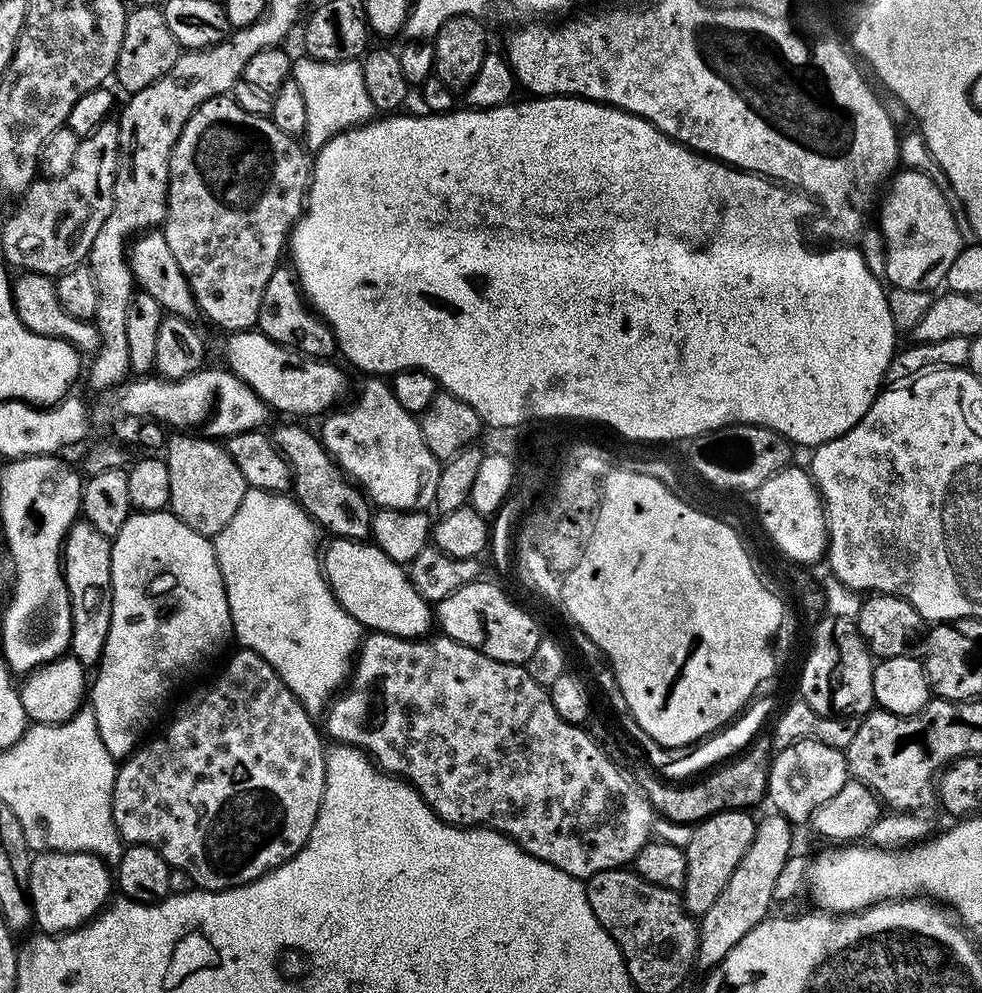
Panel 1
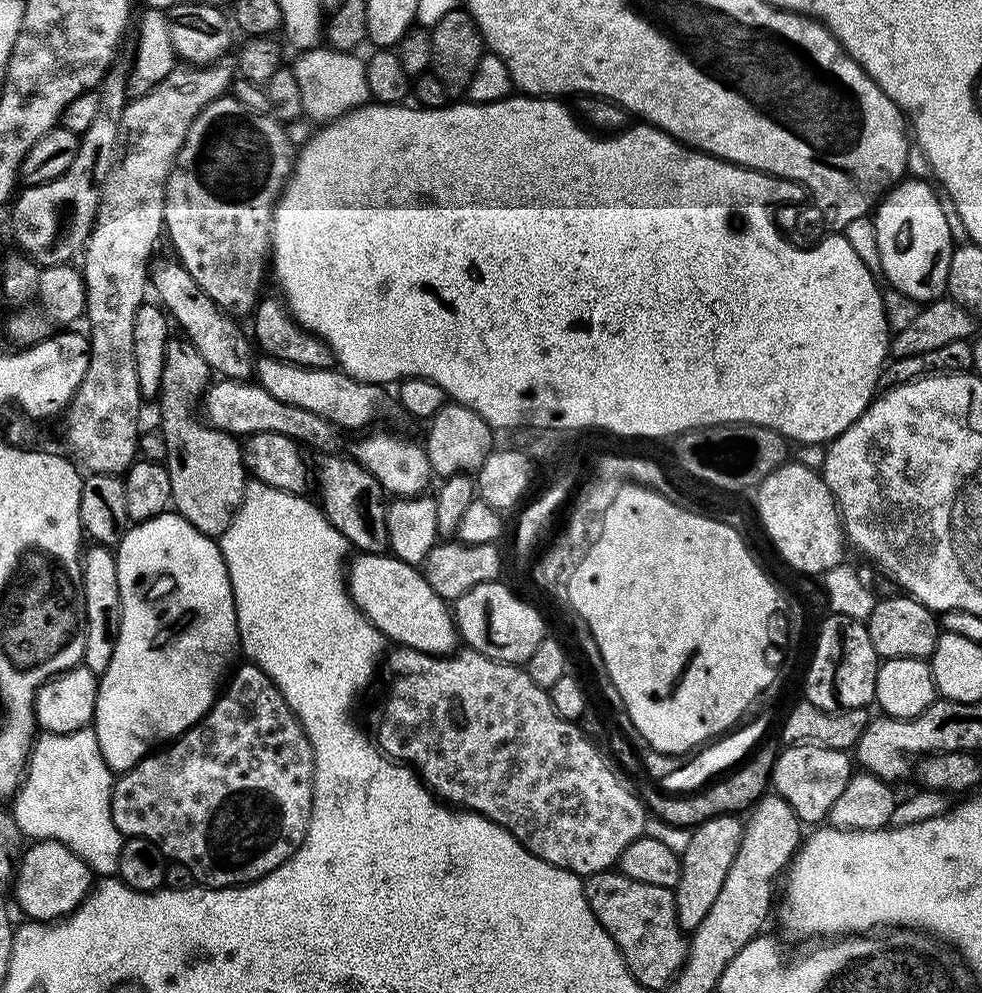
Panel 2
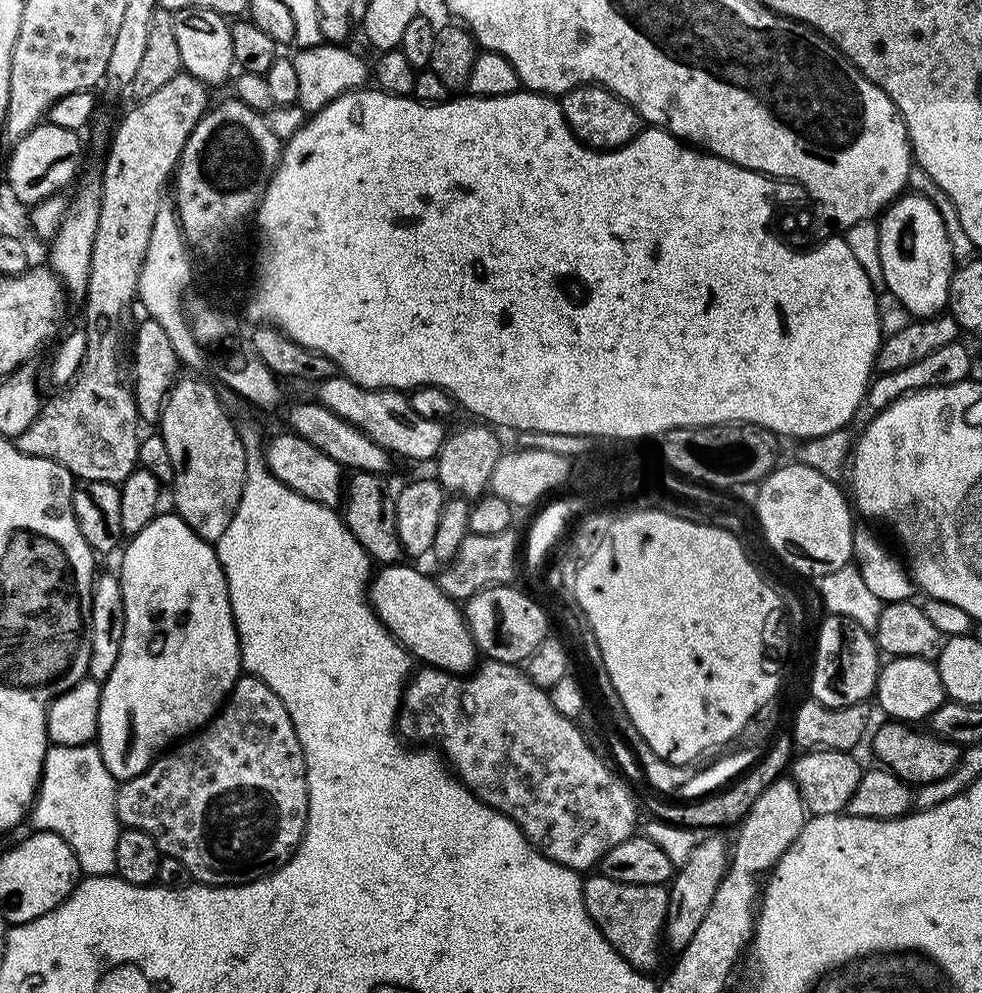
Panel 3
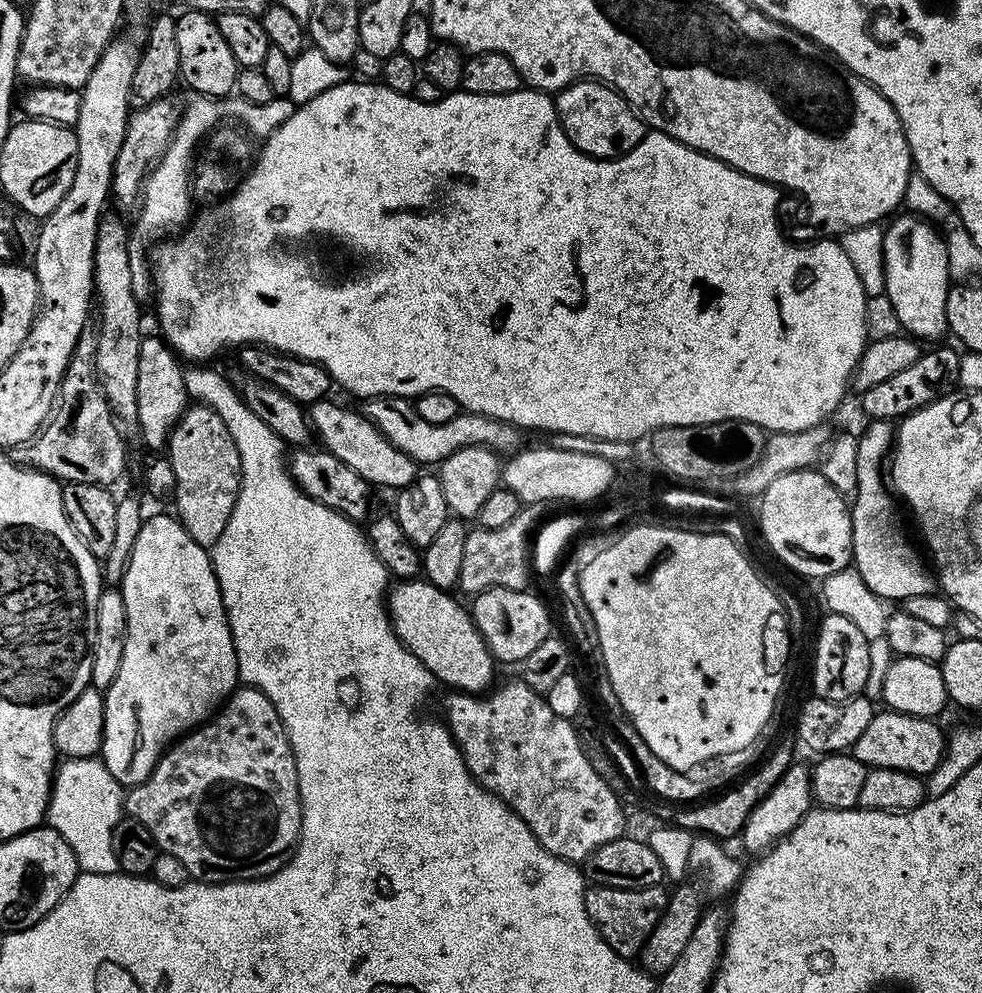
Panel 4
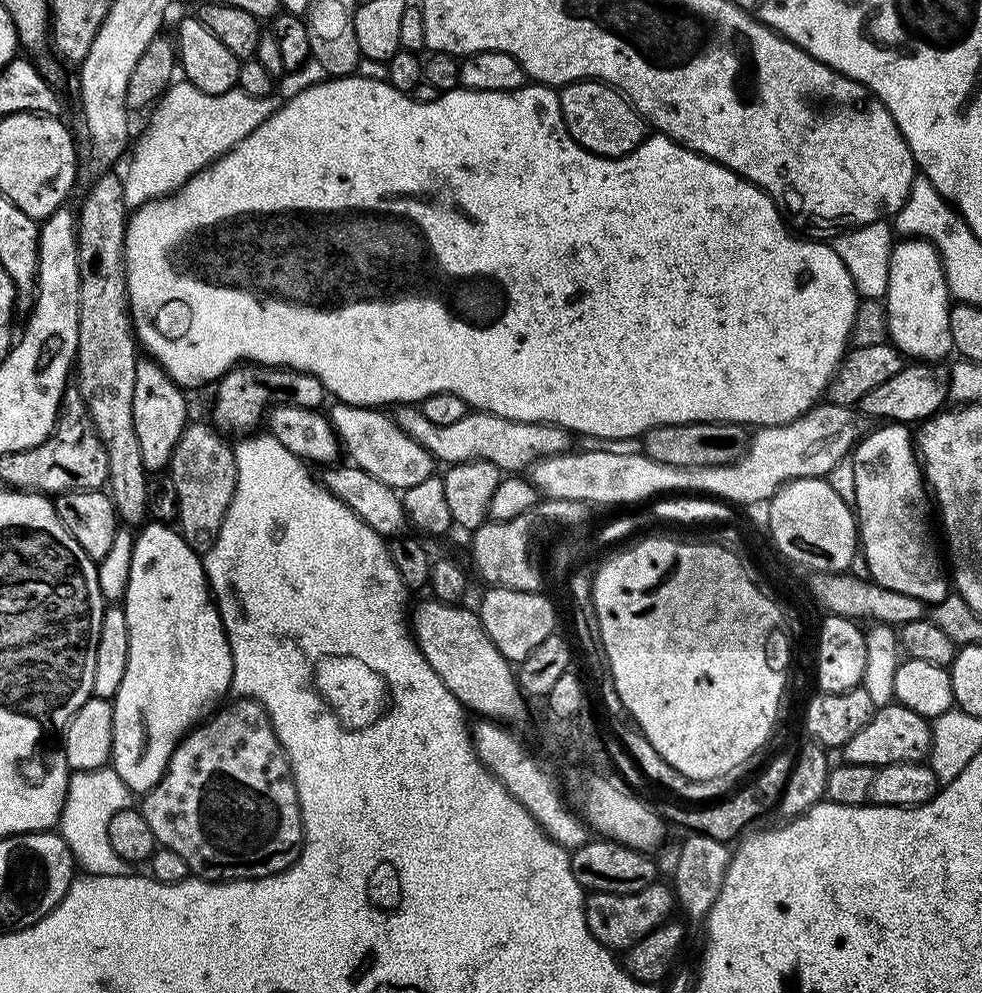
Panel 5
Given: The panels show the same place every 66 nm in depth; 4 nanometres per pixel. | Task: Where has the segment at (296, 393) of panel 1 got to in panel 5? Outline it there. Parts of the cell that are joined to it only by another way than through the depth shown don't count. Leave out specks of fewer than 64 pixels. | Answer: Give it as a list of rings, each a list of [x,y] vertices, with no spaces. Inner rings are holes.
[[[416,404],[395,405],[390,415],[401,430],[410,434],[414,442],[421,444],[430,453],[433,461],[440,463],[441,460],[444,466],[485,460],[494,462],[501,473],[520,474],[531,469],[543,456],[561,456],[573,447],[574,436],[567,428],[559,428],[556,424],[518,422],[479,410],[469,410],[460,421],[453,422],[450,426],[434,426],[434,422],[428,421],[420,413]]]

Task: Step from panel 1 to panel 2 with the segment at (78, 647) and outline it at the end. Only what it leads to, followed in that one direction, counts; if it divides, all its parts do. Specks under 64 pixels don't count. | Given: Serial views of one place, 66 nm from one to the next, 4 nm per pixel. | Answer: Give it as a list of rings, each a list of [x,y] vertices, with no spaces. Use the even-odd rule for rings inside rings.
[[[88,546],[83,549],[80,583],[84,594],[84,658],[83,667],[100,677],[110,666],[114,642],[118,642],[118,626],[122,618],[122,602],[118,594],[118,570],[113,549],[108,546]]]

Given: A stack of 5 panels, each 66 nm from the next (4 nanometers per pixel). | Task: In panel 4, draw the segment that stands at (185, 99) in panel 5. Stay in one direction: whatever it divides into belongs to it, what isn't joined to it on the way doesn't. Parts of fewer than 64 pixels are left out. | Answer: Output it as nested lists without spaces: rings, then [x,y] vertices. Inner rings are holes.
[[[195,94],[189,97],[188,105],[186,103],[183,105],[180,121],[170,146],[144,178],[138,204],[139,207],[144,207],[144,224],[152,232],[158,231],[159,228],[172,228],[175,224],[183,225],[189,219],[188,196],[190,197],[192,170],[198,156],[198,149],[208,133],[223,121],[220,119],[224,115],[233,116],[236,119],[233,121],[239,122],[245,129],[250,130],[253,137],[267,138],[270,133],[276,132],[278,126],[282,126],[282,122],[286,122],[286,118],[290,118],[290,114],[294,114],[298,107],[288,96],[275,96],[270,102],[261,104],[239,98],[224,99]]]

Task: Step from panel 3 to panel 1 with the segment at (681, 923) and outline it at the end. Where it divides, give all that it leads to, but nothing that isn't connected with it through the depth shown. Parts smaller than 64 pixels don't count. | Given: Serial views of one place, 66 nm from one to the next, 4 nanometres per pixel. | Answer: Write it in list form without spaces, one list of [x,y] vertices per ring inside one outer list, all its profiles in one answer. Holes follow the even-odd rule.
[[[748,810],[719,812],[706,817],[693,827],[693,837],[686,845],[686,882],[682,889],[682,899],[691,916],[701,917],[714,906],[718,894],[730,882],[730,874],[734,874],[734,866],[742,862],[742,854],[750,850],[750,842],[754,842],[754,834],[758,823],[757,817]]]

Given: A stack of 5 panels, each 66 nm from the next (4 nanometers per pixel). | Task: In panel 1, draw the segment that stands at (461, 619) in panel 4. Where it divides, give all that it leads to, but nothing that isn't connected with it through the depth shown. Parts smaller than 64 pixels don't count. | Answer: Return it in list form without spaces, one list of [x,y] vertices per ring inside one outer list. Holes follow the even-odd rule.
[[[337,538],[328,541],[329,544],[323,545],[322,548],[324,577],[328,579],[330,590],[342,606],[342,610],[346,610],[346,614],[356,619],[361,629],[394,634],[401,640],[424,638],[433,631],[431,630],[434,628],[433,605],[424,600],[422,594],[418,594],[418,590],[410,582],[405,565],[394,562],[389,556],[382,554],[378,545],[371,542]]]

